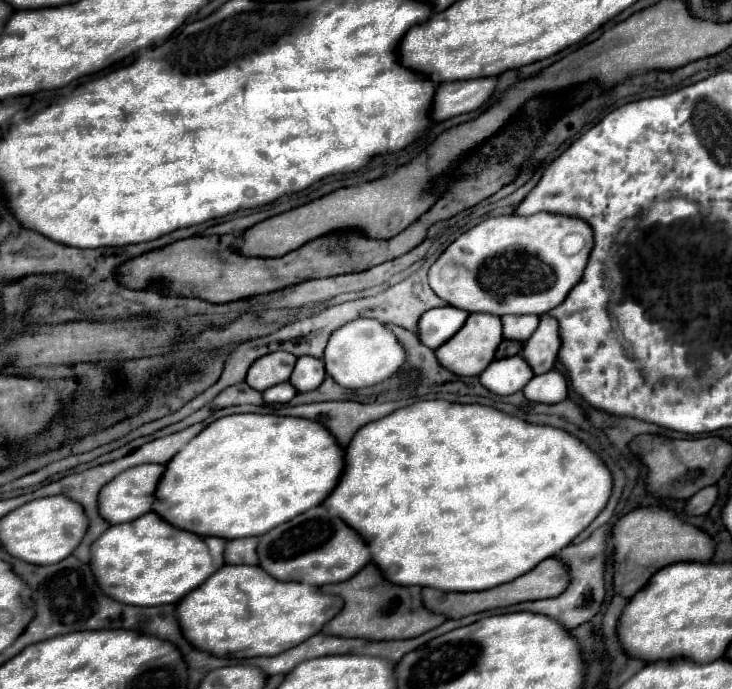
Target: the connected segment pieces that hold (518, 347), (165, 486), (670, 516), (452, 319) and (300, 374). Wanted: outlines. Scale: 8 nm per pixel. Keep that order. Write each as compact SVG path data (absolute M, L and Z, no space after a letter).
M502 341L498 351L496 351L496 359L512 357L512 355L518 355L520 351L522 351L522 343L518 343L518 341Z
M228 415L212 421L168 461L154 493L152 511L168 525L196 535L240 539L260 537L276 525L320 505L336 487L344 469L344 449L318 421L278 415Z
M640 507L620 517L612 527L614 547L614 593L620 597L632 597L646 581L666 565L680 561L710 561L714 545L706 533L682 523L674 511L664 507Z
M456 307L430 309L428 313L424 313L424 317L420 317L416 335L430 349L438 349L444 341L448 341L452 335L456 335L460 331L460 327L464 325L466 319L468 319L468 313L464 313L462 309L456 309Z
M300 357L294 373L290 375L290 385L298 391L298 393L308 393L312 389L316 389L326 377L326 369L322 359L316 357Z

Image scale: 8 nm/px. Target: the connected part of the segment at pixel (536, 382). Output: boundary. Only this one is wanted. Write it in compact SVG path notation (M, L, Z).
M552 369L544 375L536 375L532 377L532 381L528 381L528 385L522 389L524 397L528 401L534 403L546 403L546 405L554 405L560 403L568 397L566 393L566 379L560 371Z

